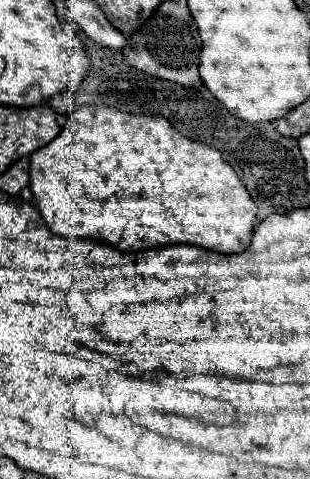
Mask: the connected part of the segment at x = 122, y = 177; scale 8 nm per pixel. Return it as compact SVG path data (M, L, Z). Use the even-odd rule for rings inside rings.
M102 104L80 106L76 112L72 112L68 116L66 126L62 128L62 132L56 138L48 146L36 150L30 156L30 190L34 194L34 202L36 202L38 212L42 214L42 218L46 220L48 228L54 234L65 238L90 238L90 240L106 242L110 246L118 246L118 250L122 250L122 252L148 250L148 248L156 248L156 246L184 242L184 244L194 244L194 246L222 252L222 254L236 254L236 252L248 248L250 232L254 230L254 224L256 224L254 200L250 198L242 180L234 174L232 166L222 158L222 154L216 148L210 148L206 144L200 144L200 142L194 142L194 140L182 136L164 116L128 114L128 112L120 112L116 108L108 108Z

